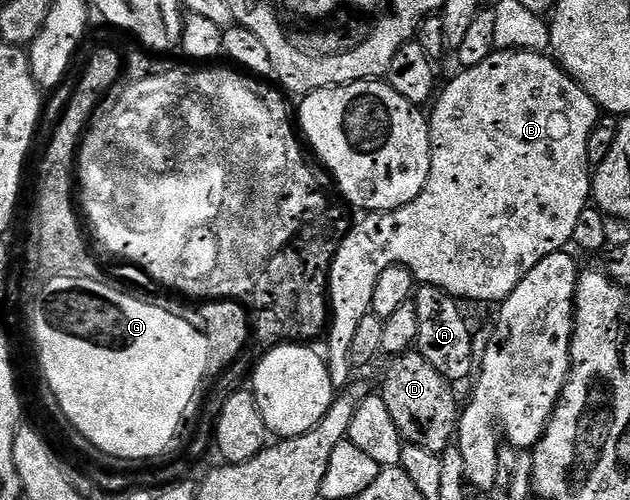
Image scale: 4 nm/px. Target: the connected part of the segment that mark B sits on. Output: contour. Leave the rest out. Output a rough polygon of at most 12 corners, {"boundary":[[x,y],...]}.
{"boundary":[[548,53],[440,87],[411,204],[342,237],[329,375],[391,266],[500,304],[573,241],[595,100]]}

